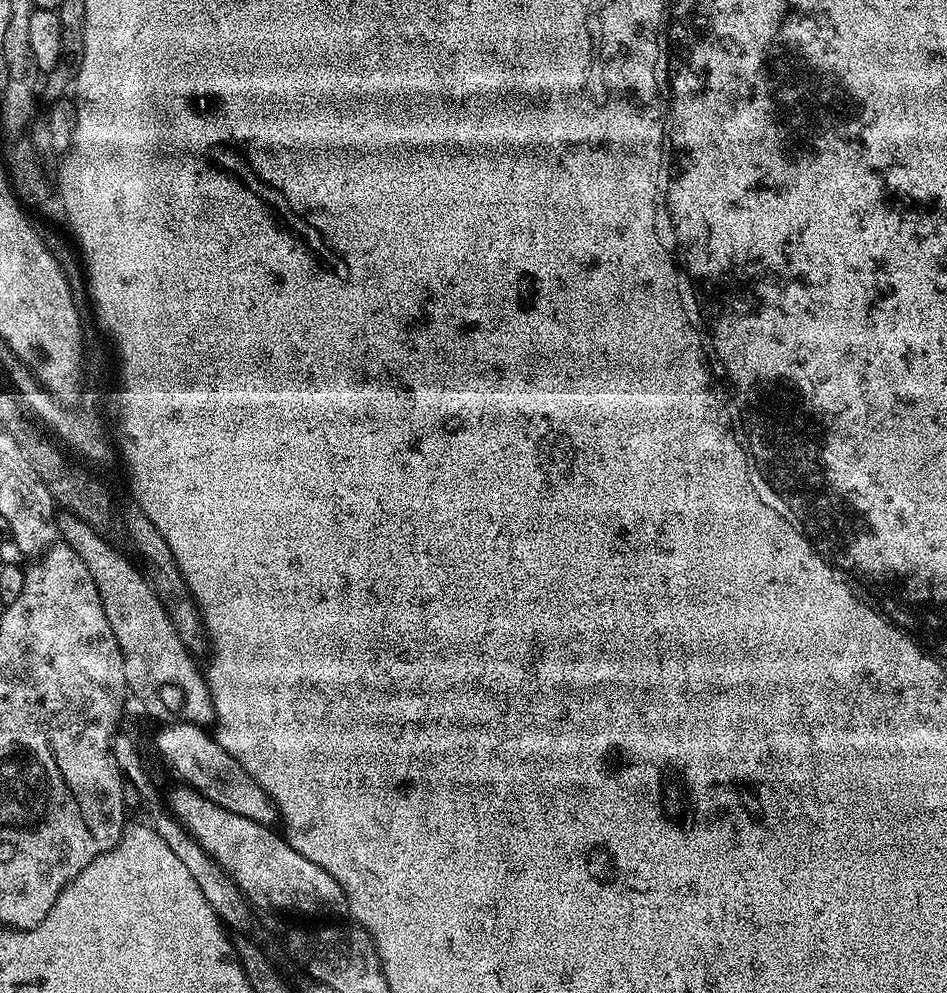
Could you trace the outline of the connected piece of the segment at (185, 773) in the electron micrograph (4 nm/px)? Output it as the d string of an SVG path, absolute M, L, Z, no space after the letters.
M168 722L156 736L156 744L162 755L176 767L183 783L206 797L210 802L230 810L234 814L242 814L242 818L250 818L259 824L275 825L278 820L278 809L274 801L265 794L262 786L227 750L216 741L211 731L197 724Z

